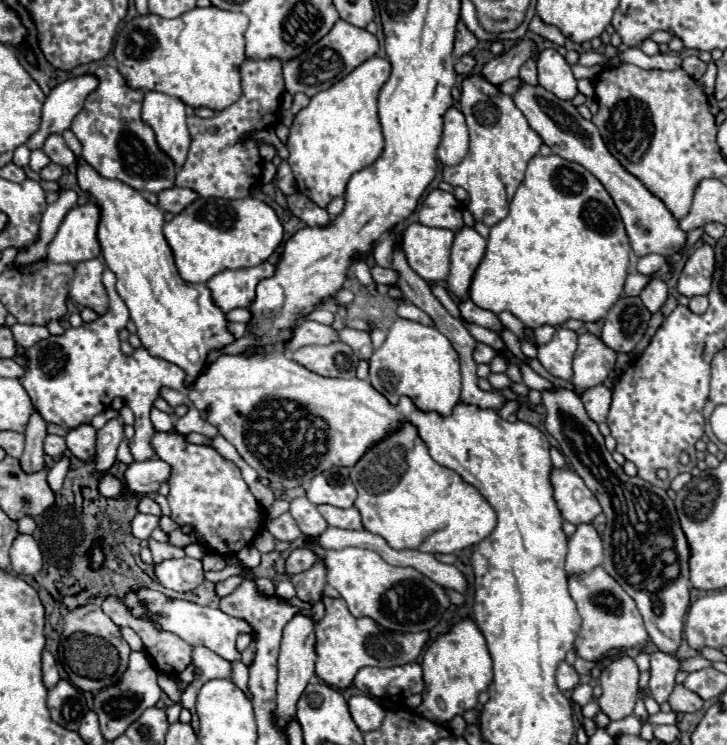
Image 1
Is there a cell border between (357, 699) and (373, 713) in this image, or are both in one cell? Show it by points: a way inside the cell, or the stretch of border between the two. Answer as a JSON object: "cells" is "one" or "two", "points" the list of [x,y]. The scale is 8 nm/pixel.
{"cells":"one","points":[[368,703]]}

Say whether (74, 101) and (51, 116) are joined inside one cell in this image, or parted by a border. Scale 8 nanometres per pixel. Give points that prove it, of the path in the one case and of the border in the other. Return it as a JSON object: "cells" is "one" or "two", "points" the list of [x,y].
{"cells":"one","points":[[63,104]]}

